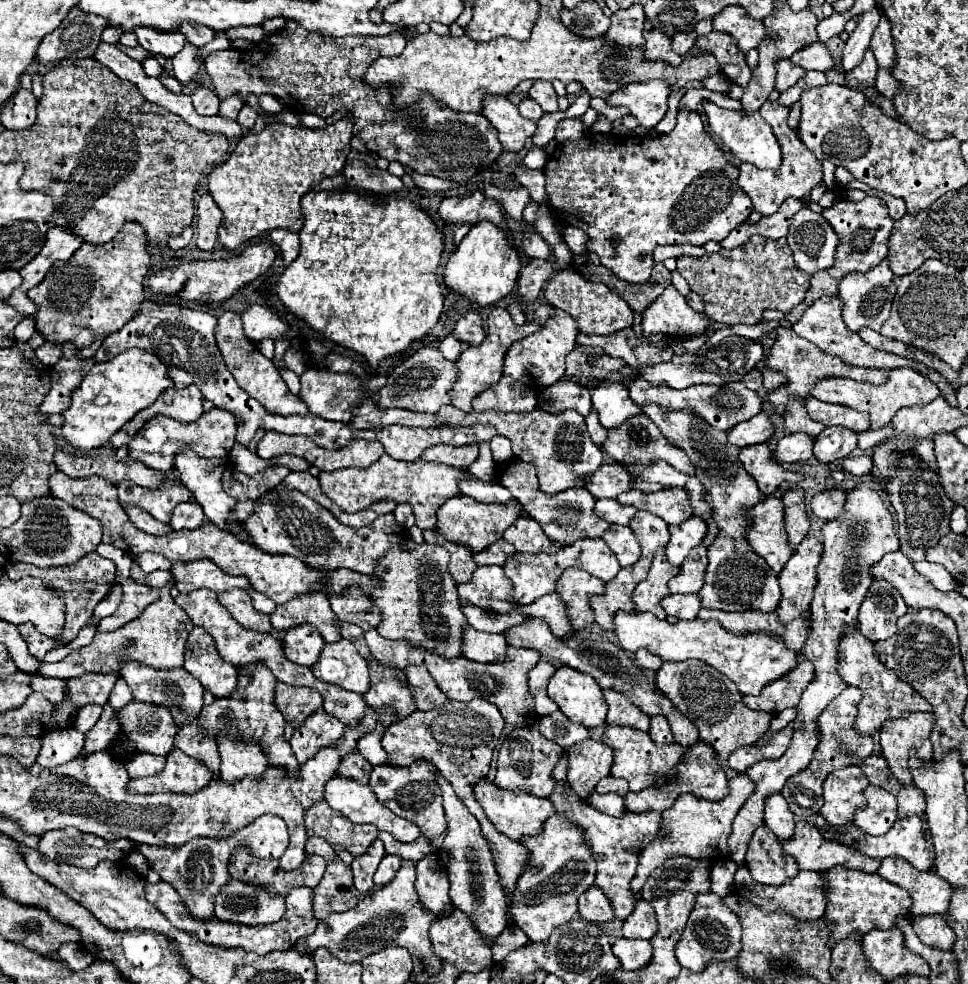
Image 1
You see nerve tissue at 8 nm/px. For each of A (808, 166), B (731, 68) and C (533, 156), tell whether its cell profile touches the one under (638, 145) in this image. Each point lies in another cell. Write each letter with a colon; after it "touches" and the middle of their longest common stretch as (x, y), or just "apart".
A: touches (742, 188)
B: apart
C: touches (546, 162)

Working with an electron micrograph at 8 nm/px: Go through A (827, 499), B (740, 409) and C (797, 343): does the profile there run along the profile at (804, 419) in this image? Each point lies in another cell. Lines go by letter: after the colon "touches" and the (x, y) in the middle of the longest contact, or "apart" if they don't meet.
A: apart
B: apart
C: touches (790, 398)

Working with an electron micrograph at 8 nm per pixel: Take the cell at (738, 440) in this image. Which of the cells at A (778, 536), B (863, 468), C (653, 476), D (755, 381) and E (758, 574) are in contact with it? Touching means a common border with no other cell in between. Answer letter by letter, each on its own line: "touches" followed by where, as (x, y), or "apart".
A: apart
B: apart
C: apart
D: apart
E: touches (728, 441)

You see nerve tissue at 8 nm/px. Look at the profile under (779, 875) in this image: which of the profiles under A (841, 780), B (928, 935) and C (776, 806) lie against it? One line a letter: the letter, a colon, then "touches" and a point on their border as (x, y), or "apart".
A: apart
B: apart
C: touches (772, 831)

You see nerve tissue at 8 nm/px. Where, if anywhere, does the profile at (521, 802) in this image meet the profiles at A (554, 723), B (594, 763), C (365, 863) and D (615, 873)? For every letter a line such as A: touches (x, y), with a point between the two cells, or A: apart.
A: apart
B: apart
C: apart
D: touches (552, 803)

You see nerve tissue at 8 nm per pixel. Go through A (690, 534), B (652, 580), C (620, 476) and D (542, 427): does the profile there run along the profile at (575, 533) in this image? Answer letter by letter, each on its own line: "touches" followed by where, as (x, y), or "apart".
A: apart
B: apart
C: touches (588, 492)
D: touches (538, 478)

